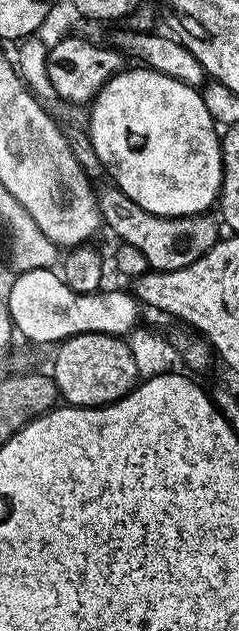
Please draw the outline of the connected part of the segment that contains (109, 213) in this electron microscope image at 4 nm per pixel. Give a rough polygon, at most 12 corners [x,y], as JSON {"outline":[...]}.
{"outline":[[97,190],[105,228],[150,269],[176,271],[220,239],[209,212],[161,217]]}

